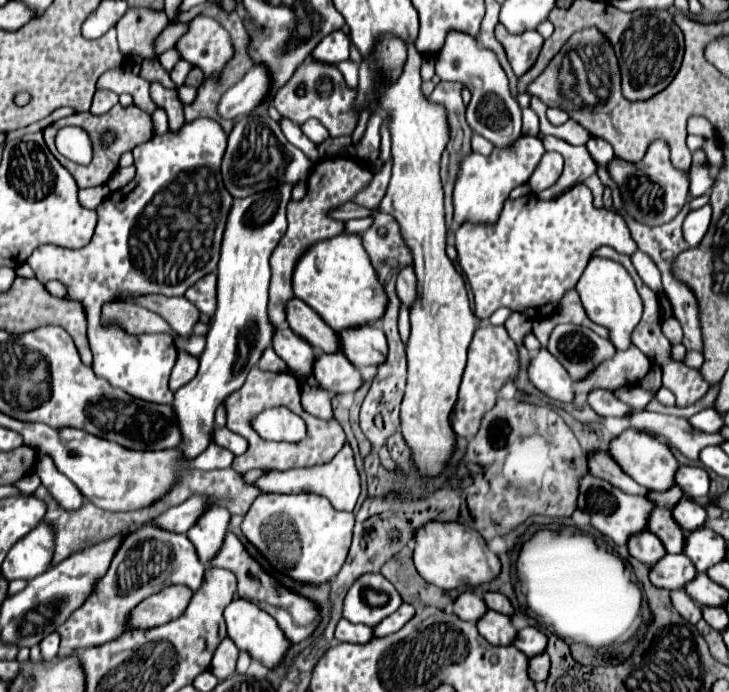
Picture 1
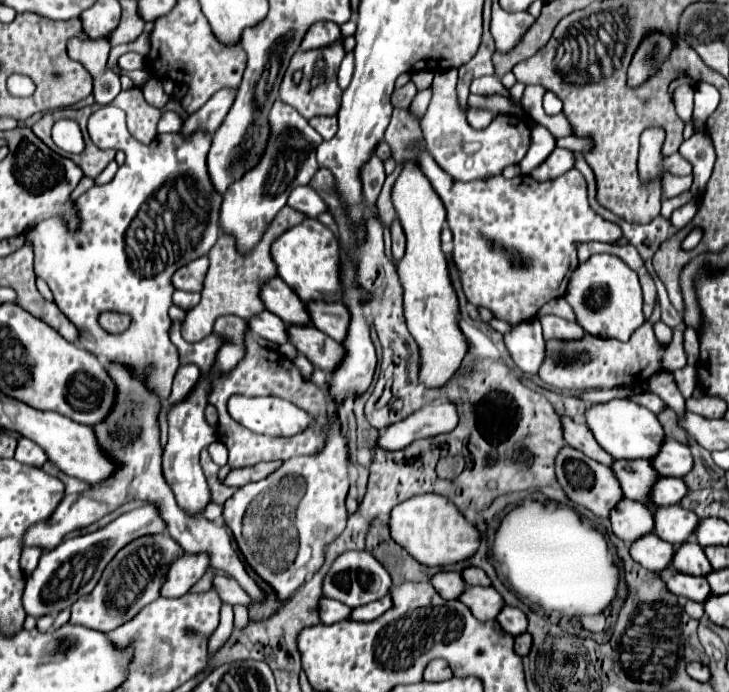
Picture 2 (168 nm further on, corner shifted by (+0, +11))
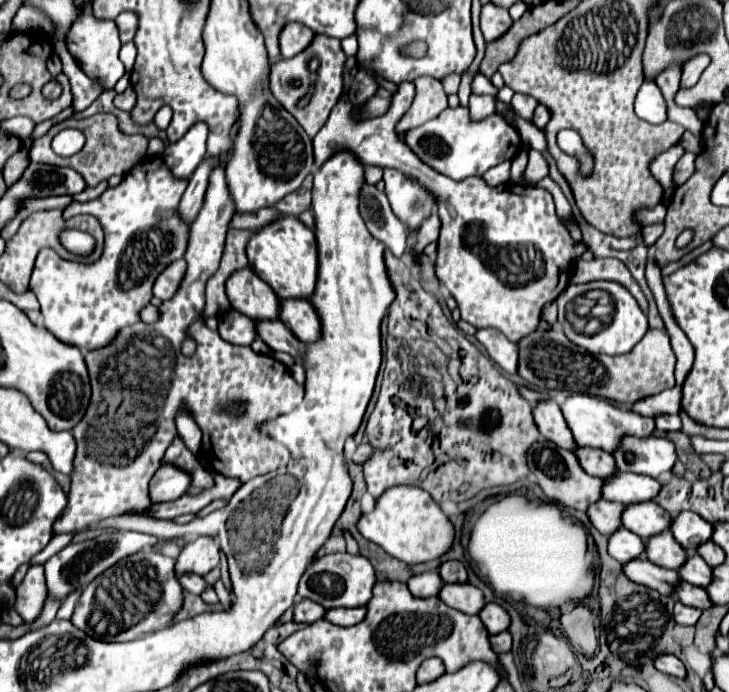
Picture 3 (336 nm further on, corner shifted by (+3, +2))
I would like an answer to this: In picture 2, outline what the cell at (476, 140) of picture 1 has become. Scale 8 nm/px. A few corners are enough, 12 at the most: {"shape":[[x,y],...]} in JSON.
{"shape":[[468,109],[468,123],[482,131],[490,125],[492,115],[482,109]]}

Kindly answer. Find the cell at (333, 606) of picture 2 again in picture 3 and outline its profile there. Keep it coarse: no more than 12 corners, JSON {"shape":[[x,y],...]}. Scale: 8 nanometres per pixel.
{"shape":[[299,600],[293,604],[293,622],[311,624],[325,618],[325,608]]}

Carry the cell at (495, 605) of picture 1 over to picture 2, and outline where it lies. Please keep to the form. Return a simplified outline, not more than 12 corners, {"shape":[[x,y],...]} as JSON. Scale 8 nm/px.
{"shape":[[468,567],[462,571],[462,577],[468,585],[490,587],[482,569]]}

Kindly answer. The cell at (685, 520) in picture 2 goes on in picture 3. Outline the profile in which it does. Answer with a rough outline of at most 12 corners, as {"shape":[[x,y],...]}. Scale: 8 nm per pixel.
{"shape":[[655,502],[625,506],[621,524],[647,540],[671,526]]}

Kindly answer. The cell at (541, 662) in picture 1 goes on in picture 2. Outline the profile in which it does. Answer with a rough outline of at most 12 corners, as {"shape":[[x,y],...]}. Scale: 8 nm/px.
{"shape":[[518,635],[514,649],[526,657],[532,649],[532,635]]}

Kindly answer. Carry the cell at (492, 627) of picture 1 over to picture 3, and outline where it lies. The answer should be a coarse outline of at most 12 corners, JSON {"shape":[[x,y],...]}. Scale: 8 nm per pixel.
{"shape":[[443,584],[439,598],[465,614],[479,614],[483,592],[473,584]]}

